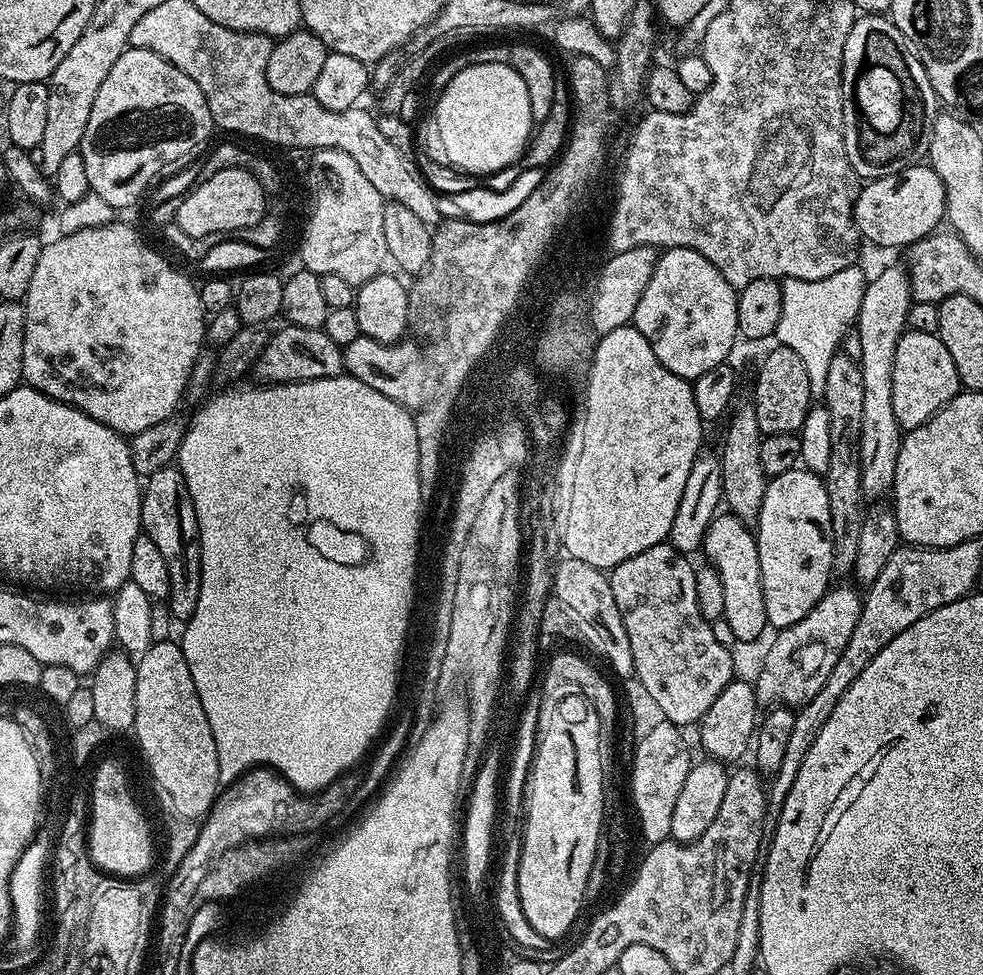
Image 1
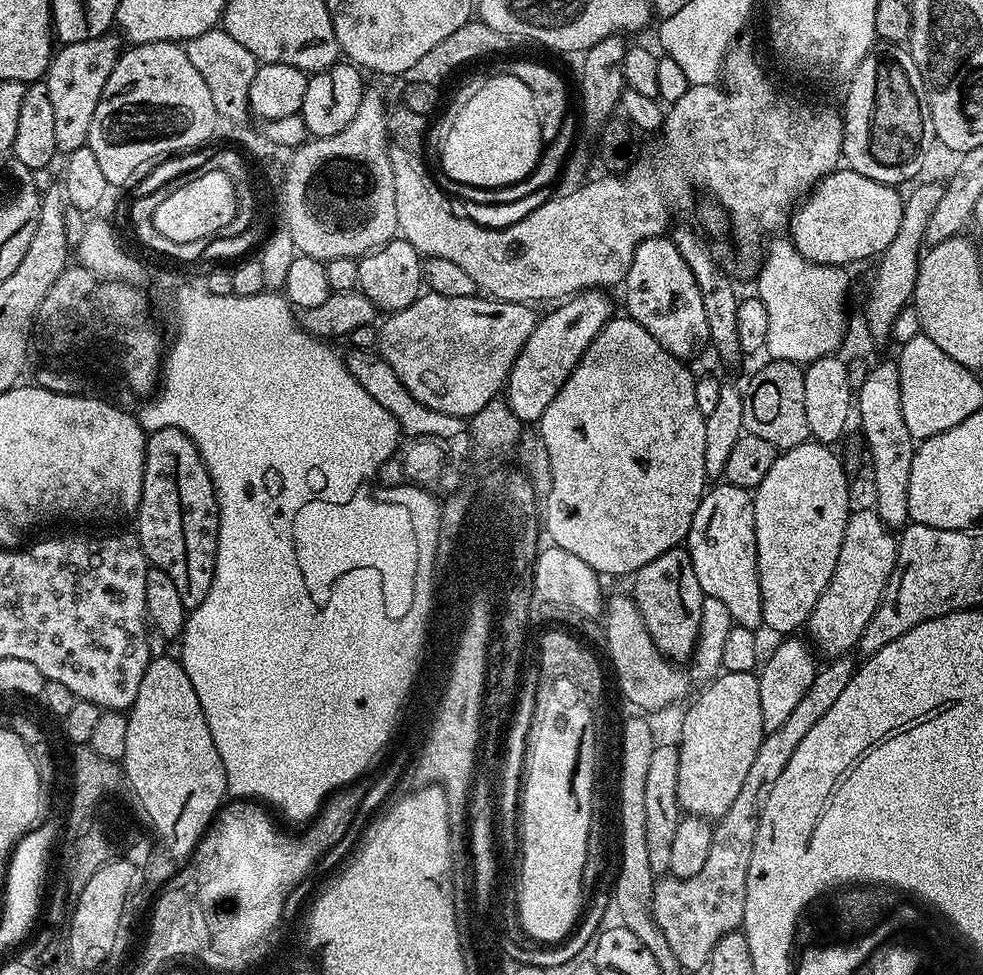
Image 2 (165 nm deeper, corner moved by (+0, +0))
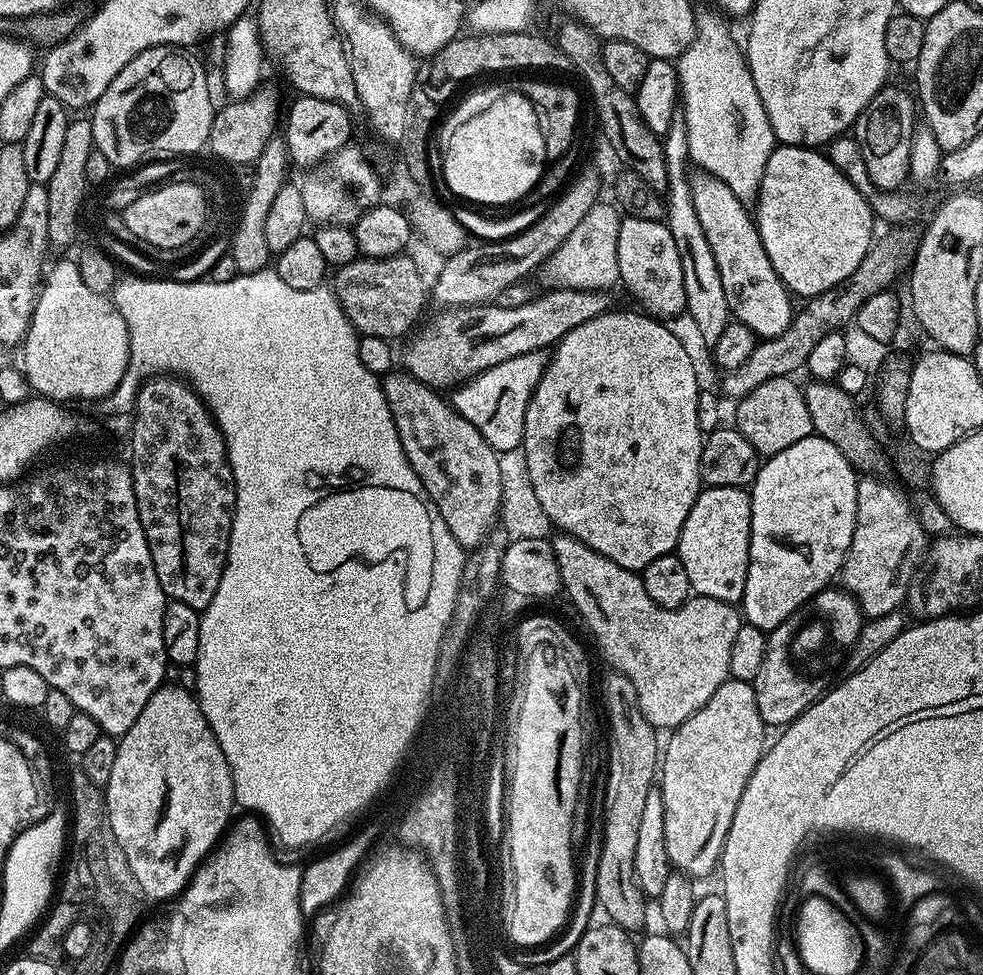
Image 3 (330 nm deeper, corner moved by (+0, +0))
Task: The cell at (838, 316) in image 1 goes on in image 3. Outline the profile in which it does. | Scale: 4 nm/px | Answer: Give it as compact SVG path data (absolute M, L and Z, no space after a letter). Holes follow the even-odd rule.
M702 10L696 12L696 40L688 49L679 56L675 61L676 72L680 75L680 94L679 99L682 101L682 115L686 126L686 138L689 139L689 161L693 165L696 164L697 169L703 170L707 175L716 176L724 182L726 186L730 186L730 190L734 190L734 194L738 194L738 198L745 202L755 201L756 193L760 191L760 182L766 162L770 158L770 154L778 147L778 141L774 130L770 126L770 118L766 118L766 110L762 106L762 98L758 98L758 86L754 86L754 78L748 69L748 62L745 53L736 45L736 40L732 37L732 32L728 29L729 21L723 15L717 14L715 11Z

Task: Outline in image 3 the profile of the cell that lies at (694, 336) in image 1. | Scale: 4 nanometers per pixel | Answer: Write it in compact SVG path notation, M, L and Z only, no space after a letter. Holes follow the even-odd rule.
M625 215L618 230L619 283L625 284L647 315L657 318L676 316L686 309L686 286L682 282L682 262L674 247L674 234L670 234L667 223L647 221Z

